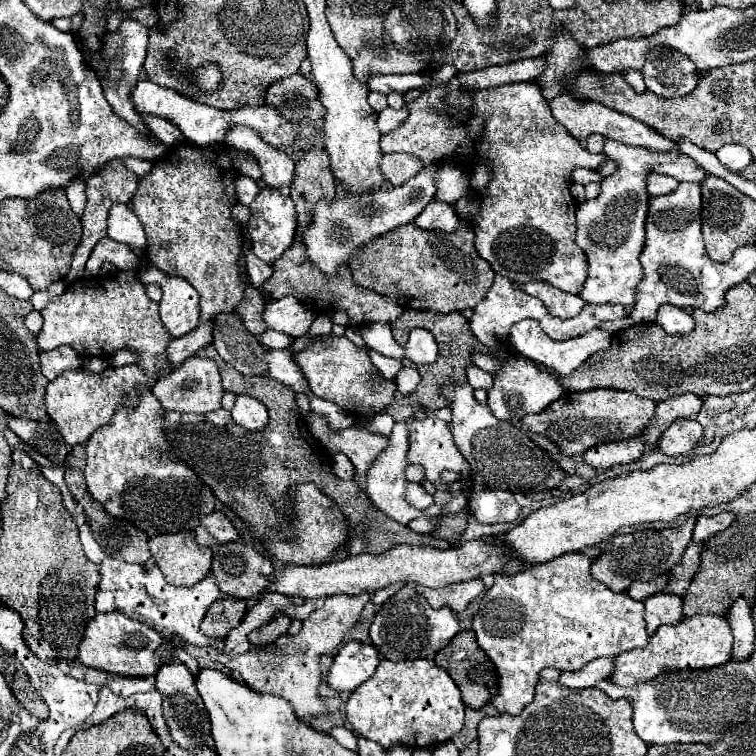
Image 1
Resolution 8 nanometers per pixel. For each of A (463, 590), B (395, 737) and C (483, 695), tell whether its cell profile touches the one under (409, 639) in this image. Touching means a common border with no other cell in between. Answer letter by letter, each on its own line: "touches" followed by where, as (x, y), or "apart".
A: touches (430, 604)
B: touches (407, 659)
C: touches (445, 646)

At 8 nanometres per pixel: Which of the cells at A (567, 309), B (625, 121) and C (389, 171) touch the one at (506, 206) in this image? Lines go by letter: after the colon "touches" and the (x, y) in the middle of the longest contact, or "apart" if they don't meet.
A: touches (553, 286)
B: touches (561, 124)
C: touches (410, 153)

